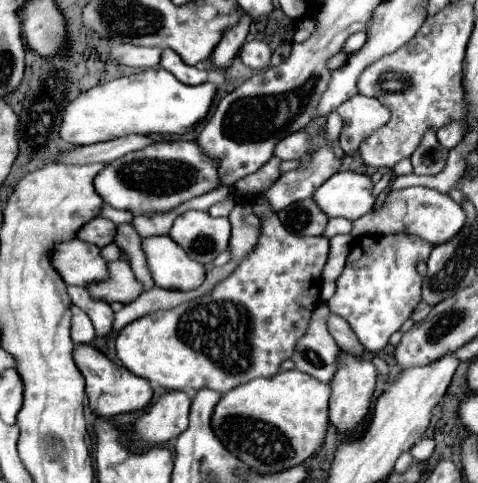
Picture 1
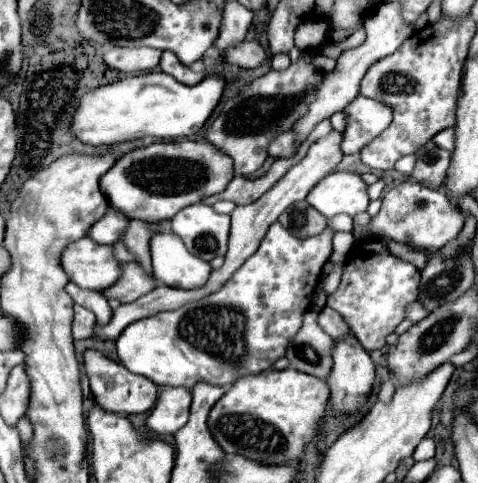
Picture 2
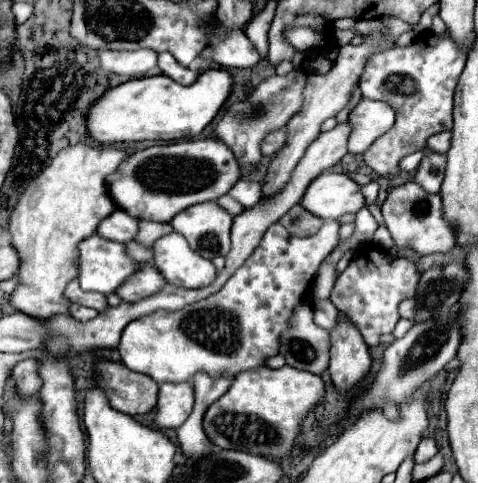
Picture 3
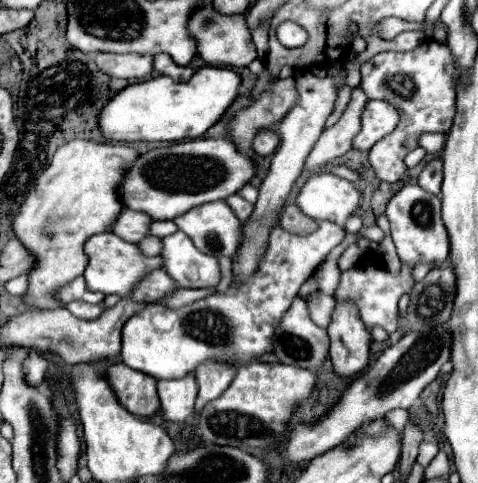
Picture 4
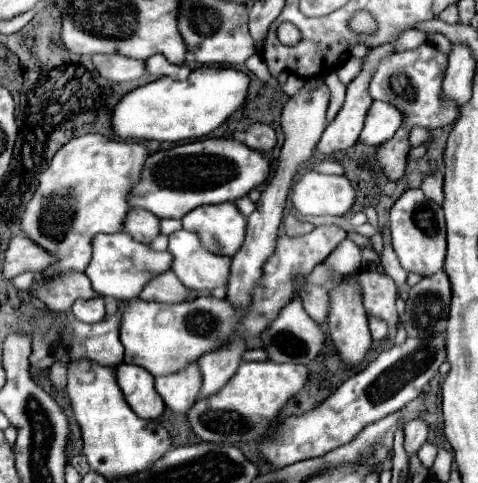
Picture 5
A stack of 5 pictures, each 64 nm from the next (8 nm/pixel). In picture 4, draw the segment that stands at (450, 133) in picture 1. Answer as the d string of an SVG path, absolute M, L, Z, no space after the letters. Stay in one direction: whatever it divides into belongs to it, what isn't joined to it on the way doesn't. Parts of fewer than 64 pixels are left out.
M422 134L420 146L426 148L426 152L440 152L444 146L444 134Z

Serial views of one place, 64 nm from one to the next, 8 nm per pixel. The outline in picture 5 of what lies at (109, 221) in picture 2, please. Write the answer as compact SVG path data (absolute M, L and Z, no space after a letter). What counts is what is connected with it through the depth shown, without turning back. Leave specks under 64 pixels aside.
M134 208L132 212L128 212L128 218L124 222L124 232L128 232L138 242L150 244L160 234L160 218L148 210Z

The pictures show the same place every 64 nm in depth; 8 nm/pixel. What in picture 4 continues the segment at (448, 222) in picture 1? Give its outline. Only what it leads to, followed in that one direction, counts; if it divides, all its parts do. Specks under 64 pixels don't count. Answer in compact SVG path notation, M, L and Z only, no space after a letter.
M408 184L388 202L386 216L390 220L396 252L404 264L414 268L420 262L440 264L448 258L450 242L440 214L440 200L436 196L424 192L418 184Z

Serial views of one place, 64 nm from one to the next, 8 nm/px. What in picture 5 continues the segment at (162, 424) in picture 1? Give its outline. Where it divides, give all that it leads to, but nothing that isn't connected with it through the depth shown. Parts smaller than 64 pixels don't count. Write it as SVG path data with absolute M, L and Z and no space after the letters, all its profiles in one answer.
M198 362L188 368L156 378L156 390L172 412L188 412L200 392L200 366Z

